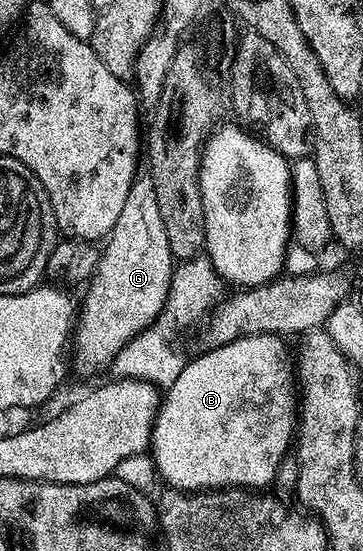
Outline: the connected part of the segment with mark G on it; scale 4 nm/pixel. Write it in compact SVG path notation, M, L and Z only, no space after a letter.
M149 176L136 177L135 183L129 188L125 205L121 208L121 216L117 216L117 224L113 224L105 245L102 247L95 274L86 283L87 295L83 302L81 298L81 309L73 331L73 370L87 378L101 373L106 366L108 369L125 348L125 344L150 328L169 305L172 295L171 280L177 269L177 262L170 252L157 202L157 191L153 189L153 180Z

